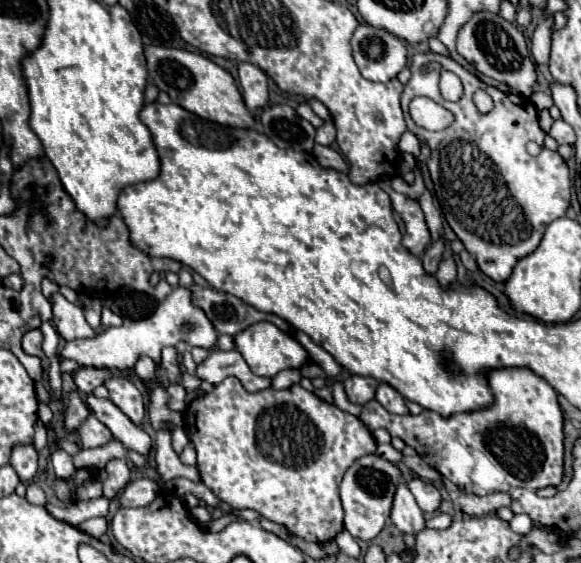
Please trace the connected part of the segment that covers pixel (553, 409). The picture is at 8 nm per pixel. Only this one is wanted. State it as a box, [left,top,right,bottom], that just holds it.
[359,368,563,496]

